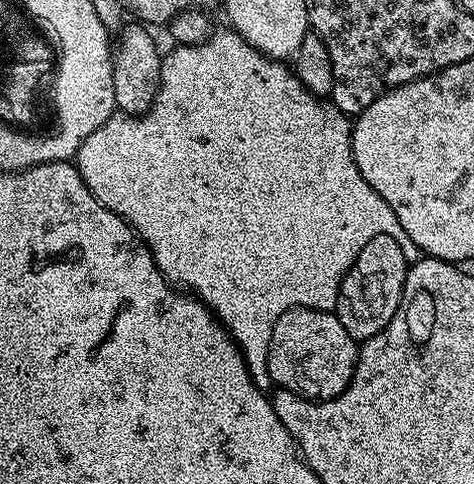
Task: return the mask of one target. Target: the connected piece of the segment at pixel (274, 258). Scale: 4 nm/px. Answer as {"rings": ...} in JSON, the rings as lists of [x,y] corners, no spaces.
{"rings":[[[225,28],[218,34],[210,33],[205,41],[194,46],[174,45],[170,54],[161,60],[161,83],[159,92],[145,114],[122,114],[114,112],[102,126],[95,128],[79,148],[75,159],[78,172],[83,176],[83,184],[111,212],[115,212],[136,232],[151,252],[159,272],[174,288],[184,288],[196,296],[217,315],[218,322],[228,330],[233,342],[241,349],[249,374],[260,390],[268,391],[271,381],[268,376],[268,344],[272,329],[282,314],[293,306],[309,306],[319,310],[332,311],[339,296],[340,284],[353,262],[366,247],[369,240],[378,235],[393,236],[403,248],[409,264],[422,257],[421,249],[403,232],[403,224],[395,220],[395,212],[363,180],[363,172],[355,164],[351,118],[333,105],[332,101],[316,98],[284,61],[269,58],[252,47],[232,28]]]}

